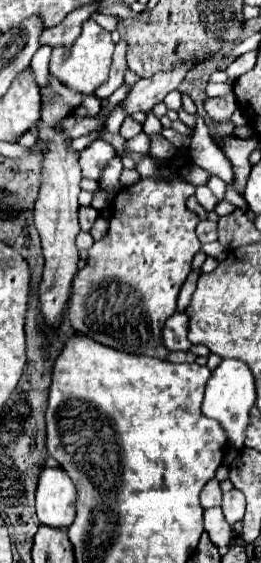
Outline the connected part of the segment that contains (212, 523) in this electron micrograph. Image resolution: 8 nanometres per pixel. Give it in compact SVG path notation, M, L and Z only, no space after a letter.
M211 507L205 511L205 531L215 547L227 547L231 543L233 531L231 525L223 519L223 511L219 507Z

